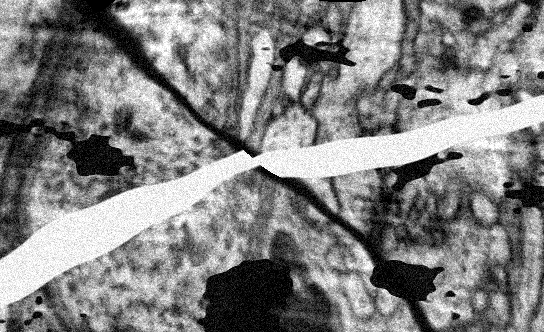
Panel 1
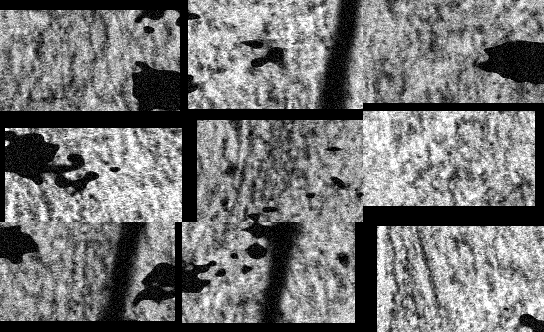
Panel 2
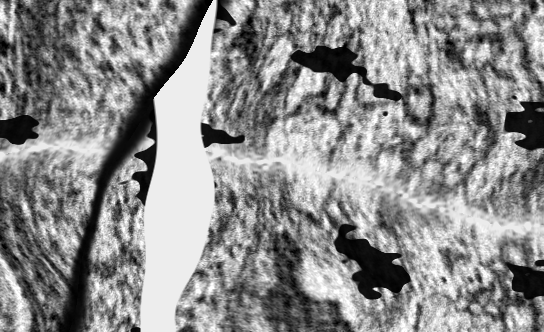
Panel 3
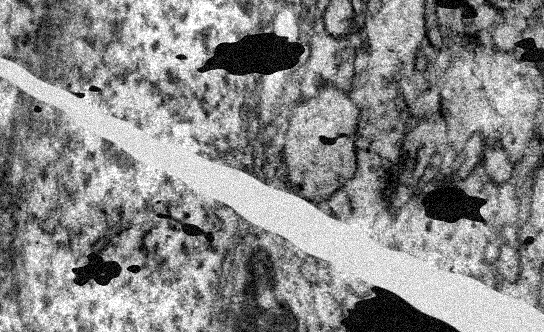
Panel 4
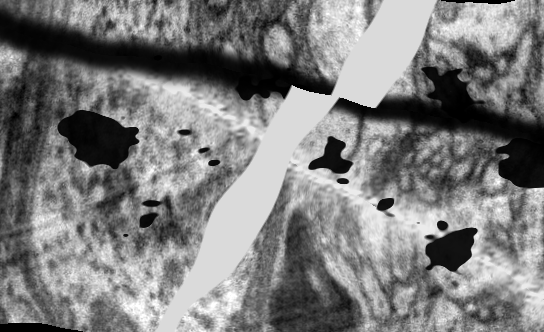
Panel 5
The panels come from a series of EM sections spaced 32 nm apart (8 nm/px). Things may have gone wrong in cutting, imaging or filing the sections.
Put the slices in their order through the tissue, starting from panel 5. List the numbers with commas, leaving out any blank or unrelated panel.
5, 1, 4, 2, 3

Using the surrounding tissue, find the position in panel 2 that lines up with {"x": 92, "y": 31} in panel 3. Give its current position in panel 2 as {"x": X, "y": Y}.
{"x": 325, "y": 155}

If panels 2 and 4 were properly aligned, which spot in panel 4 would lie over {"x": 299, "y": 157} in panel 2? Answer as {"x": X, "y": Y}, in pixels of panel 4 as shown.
{"x": 84, "y": 25}

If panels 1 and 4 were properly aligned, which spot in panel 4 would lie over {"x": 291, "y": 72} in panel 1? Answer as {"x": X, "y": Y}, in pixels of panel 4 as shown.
{"x": 319, "y": 48}

